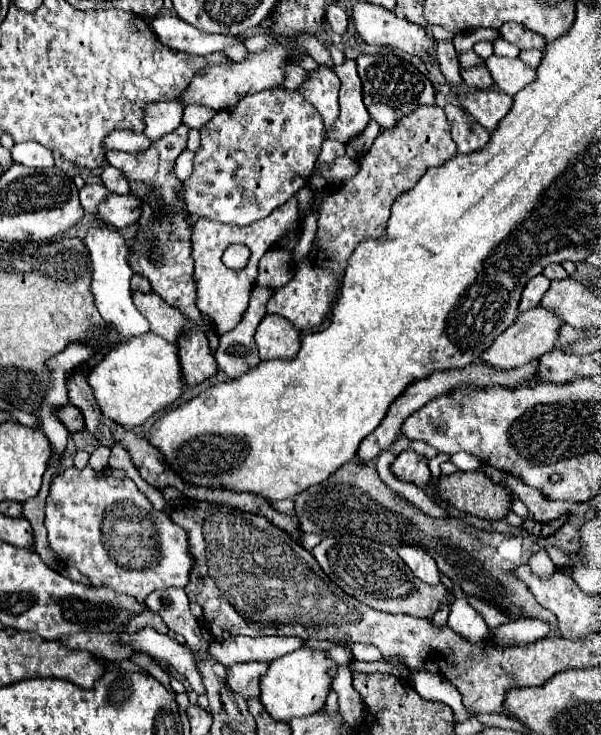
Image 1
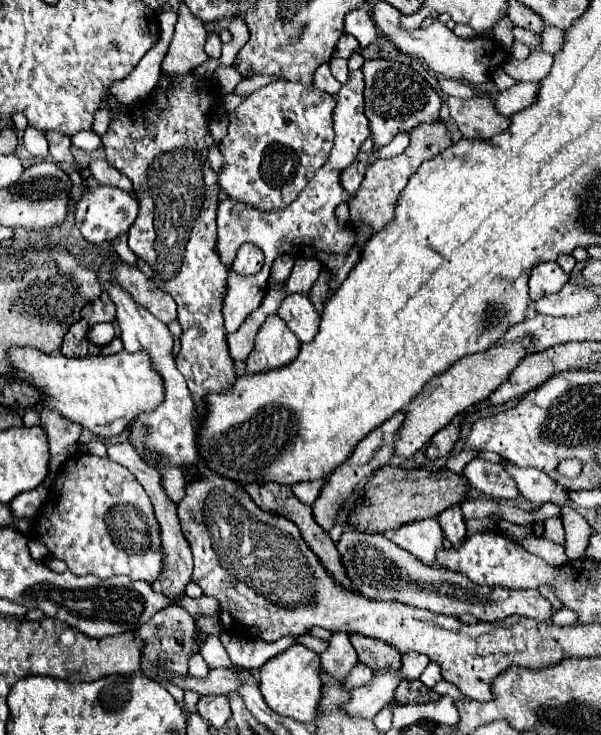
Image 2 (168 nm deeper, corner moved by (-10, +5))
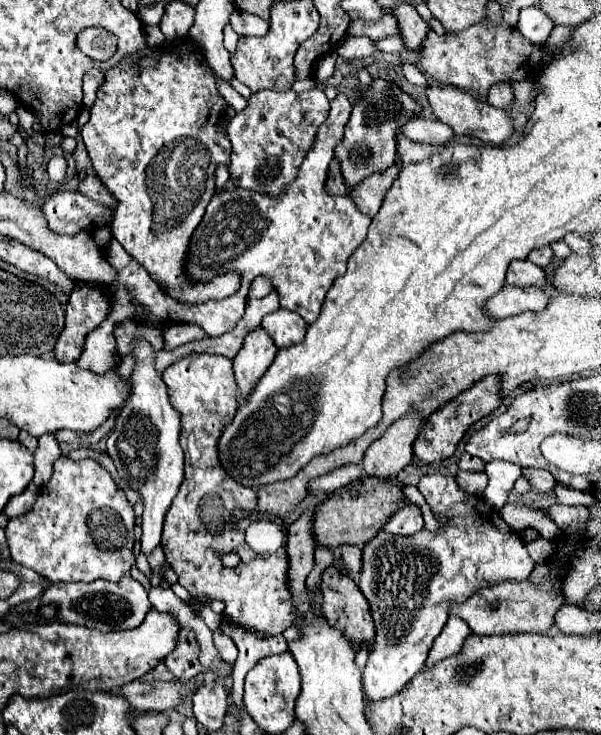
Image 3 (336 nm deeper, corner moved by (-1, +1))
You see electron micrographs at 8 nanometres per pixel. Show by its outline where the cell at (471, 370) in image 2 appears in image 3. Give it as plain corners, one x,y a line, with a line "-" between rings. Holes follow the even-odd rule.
407,414
395,422
379,440
375,440
363,458
367,476
395,478
413,458
413,442
425,420
417,414

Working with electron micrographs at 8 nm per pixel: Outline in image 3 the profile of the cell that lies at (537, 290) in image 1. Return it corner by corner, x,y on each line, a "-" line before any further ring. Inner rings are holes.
515,260
507,268
507,284
511,286
537,286
545,282
545,272
529,260

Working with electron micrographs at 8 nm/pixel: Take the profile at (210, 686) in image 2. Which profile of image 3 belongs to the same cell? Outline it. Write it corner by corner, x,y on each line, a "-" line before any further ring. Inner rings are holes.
133,680
121,688
121,696
131,704
131,708
149,712
149,710
173,710
179,700
189,694
187,684
175,682
139,682

